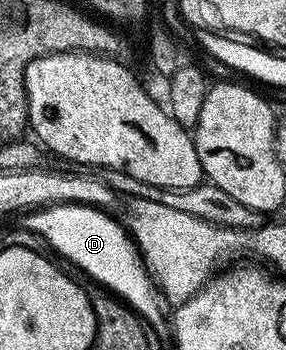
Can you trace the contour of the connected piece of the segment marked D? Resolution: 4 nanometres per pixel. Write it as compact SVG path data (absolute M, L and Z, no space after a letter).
M51 206L27 213L24 226L25 229L34 231L39 239L46 241L47 238L52 249L59 250L84 273L91 274L95 283L121 298L125 305L137 311L151 327L154 325L156 329L162 330L166 326L167 329L168 310L166 314L162 307L163 295L142 263L134 239L106 214L109 213L93 206Z

